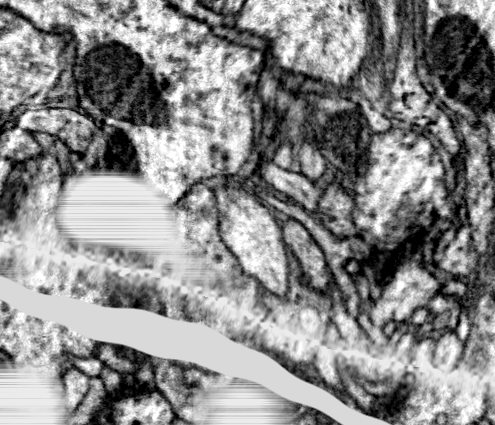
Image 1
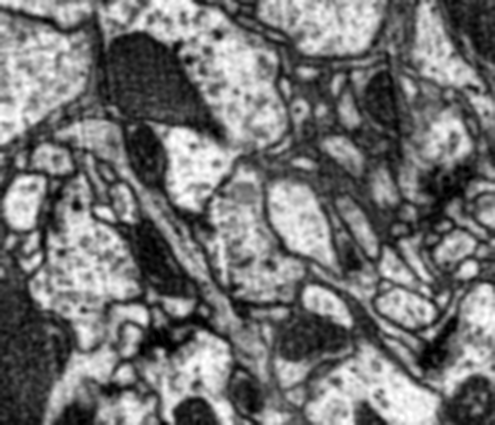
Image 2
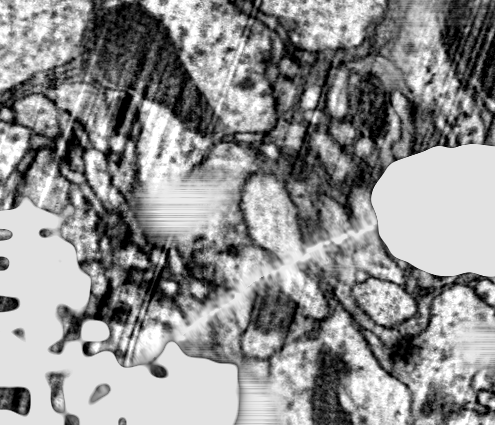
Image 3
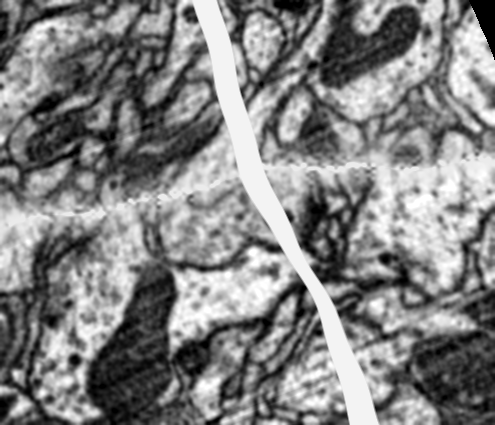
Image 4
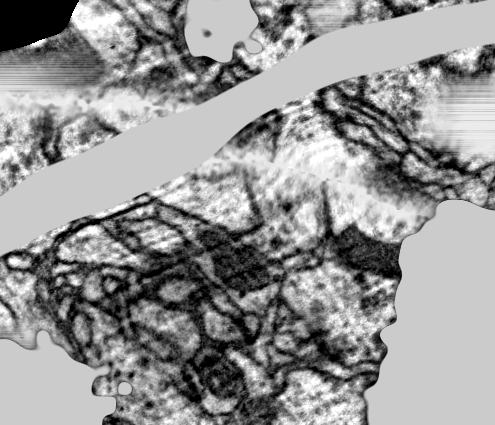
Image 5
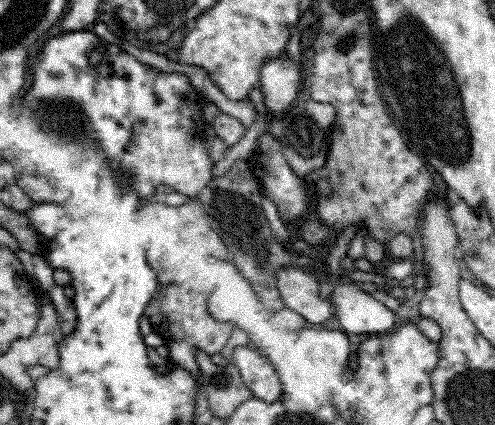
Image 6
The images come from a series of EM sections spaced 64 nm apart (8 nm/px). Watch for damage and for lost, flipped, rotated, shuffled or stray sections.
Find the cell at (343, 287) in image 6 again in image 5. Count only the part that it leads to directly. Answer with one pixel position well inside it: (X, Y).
(89, 244)

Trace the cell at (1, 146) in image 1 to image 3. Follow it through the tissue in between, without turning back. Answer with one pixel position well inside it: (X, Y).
(38, 114)

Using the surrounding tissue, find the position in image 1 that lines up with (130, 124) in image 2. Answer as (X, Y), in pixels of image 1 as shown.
(102, 122)

